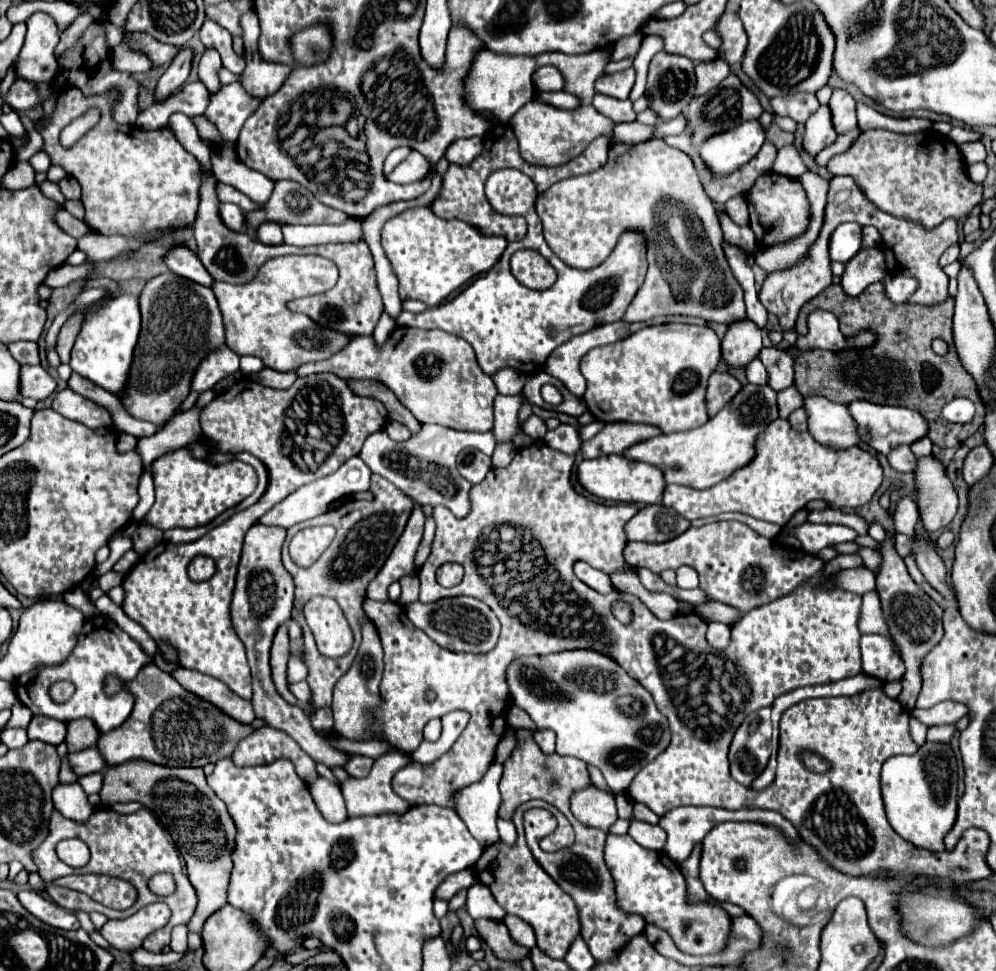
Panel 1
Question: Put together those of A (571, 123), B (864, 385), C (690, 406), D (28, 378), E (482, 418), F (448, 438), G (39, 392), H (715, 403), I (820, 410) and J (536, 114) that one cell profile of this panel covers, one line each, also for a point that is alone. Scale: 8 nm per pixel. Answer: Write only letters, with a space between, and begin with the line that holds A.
A J
B
C
D G
E
F
H
I

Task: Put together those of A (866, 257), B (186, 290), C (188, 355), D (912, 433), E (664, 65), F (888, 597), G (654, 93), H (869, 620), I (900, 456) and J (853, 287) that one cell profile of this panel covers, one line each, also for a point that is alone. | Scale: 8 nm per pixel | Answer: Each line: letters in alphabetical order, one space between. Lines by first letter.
A J
B C
D
E G
F
H
I

